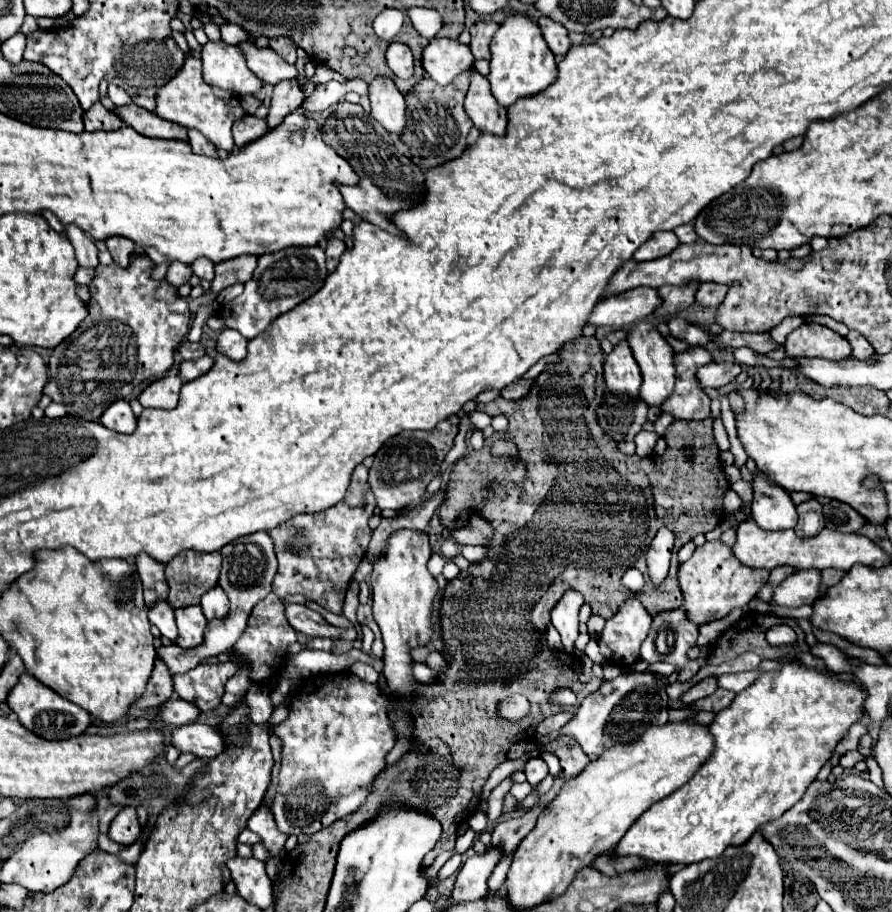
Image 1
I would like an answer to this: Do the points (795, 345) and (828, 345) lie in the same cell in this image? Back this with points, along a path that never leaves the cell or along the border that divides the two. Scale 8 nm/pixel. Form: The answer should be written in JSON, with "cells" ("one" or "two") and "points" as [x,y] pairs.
{"cells":"one","points":[[811,341]]}

